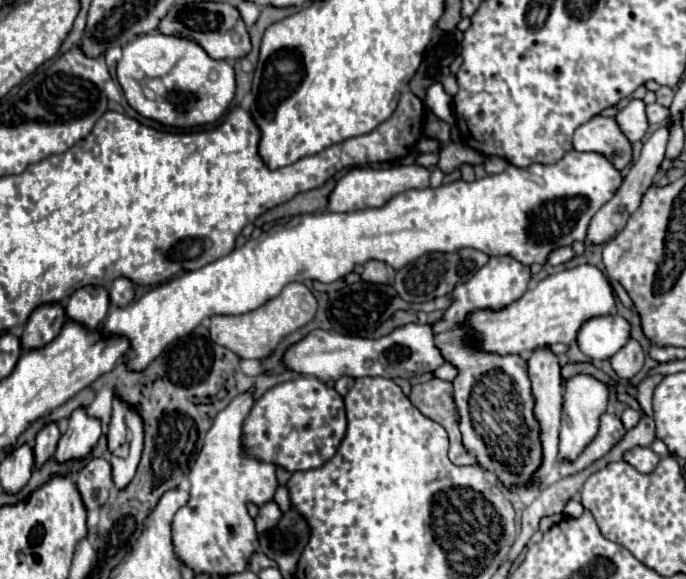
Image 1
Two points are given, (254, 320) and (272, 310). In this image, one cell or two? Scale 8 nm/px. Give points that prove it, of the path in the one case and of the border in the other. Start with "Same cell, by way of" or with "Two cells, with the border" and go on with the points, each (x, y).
Same cell, by way of (265, 320)

